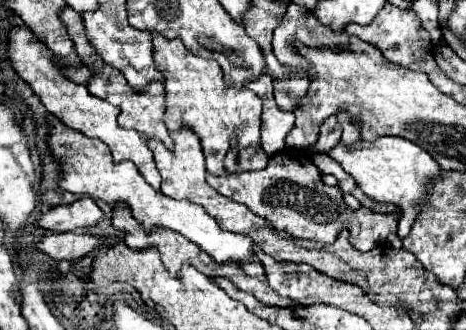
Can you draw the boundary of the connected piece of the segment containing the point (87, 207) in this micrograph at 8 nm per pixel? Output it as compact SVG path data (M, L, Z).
M82 197L72 205L52 207L48 213L44 213L36 221L36 227L46 229L46 231L56 231L56 233L80 231L80 229L96 225L102 219L102 215L104 213L90 197Z

